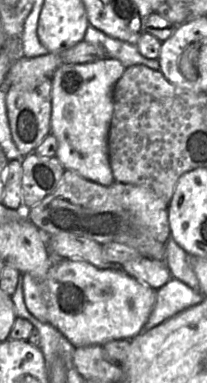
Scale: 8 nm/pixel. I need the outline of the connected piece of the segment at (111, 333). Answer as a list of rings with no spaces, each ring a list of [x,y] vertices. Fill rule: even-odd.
[[[56,259],[41,286],[31,274],[23,275],[24,299],[29,312],[55,327],[76,348],[102,346],[111,340],[131,340],[144,331],[156,303],[157,290],[140,283],[120,268],[101,269],[85,261]]]

